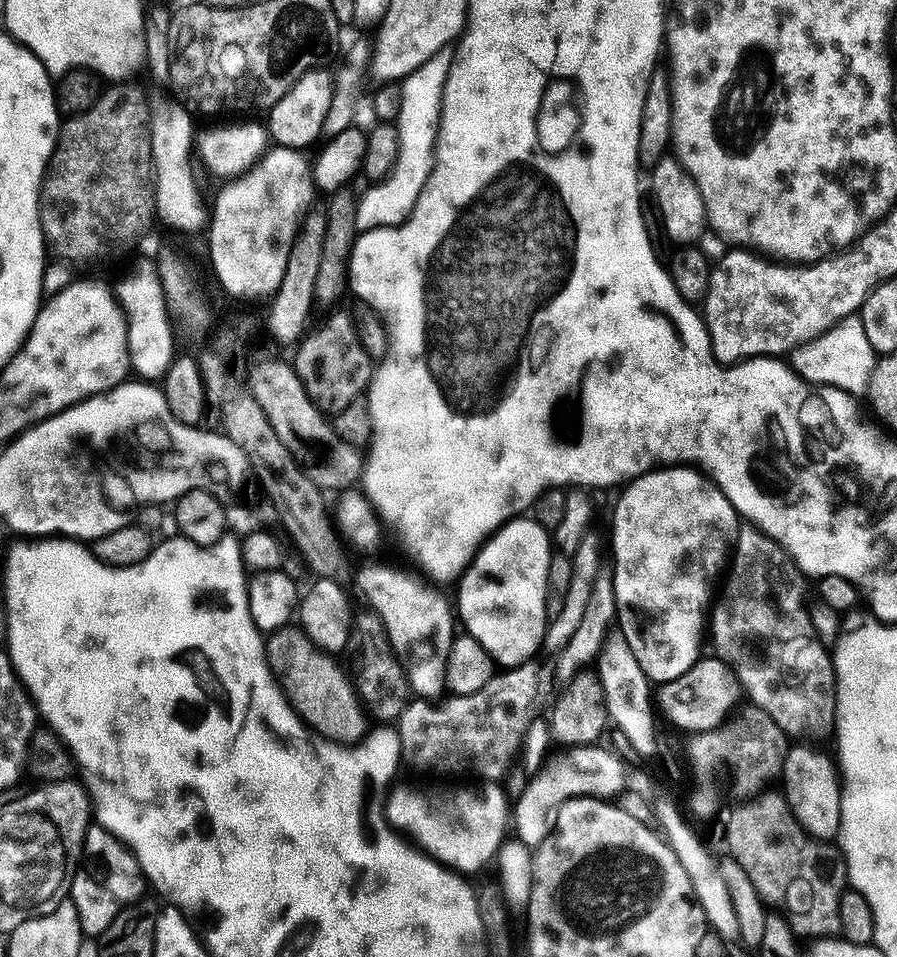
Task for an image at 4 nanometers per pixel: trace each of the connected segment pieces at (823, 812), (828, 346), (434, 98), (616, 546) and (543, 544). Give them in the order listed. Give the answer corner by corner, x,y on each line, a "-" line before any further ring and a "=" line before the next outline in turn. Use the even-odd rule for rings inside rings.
791,747
785,753
781,777
789,808
799,824
814,839
822,842
835,839
841,824
841,783
835,761
812,748
=
850,315
805,343
806,366
799,367
799,373
809,383
834,385
855,396
863,395
867,389
870,376
877,364
874,352
864,330
859,315
=
446,45
430,56
426,62
413,68
411,74
401,81
402,107
395,121
398,130
398,151
401,159
431,159
435,153
437,130
440,126
441,96
446,78
455,56
455,49
=
664,466
653,469
638,479
629,481
621,492
623,493
614,508
612,516
612,550
614,552
614,581
612,581
612,587
615,590
616,600
615,619
618,623
618,629
624,634
647,679
652,682
654,680
656,684
661,684
678,678
679,674
686,674
686,670
690,670
690,666
694,666
696,661
701,659
700,644
703,636
704,639
706,636
706,623
714,600
712,590
724,562
727,563
730,553
733,551
734,544
731,544
730,540
736,532
738,522
740,523
740,516
736,508
722,494
720,488
704,476
702,472
690,466
=
515,517
501,525
477,552
458,584
460,592
456,608
459,619
462,618
466,626
465,631
490,653
497,665
504,668
516,667
533,659
548,632
549,563
554,547
550,544
552,536
549,529
528,518

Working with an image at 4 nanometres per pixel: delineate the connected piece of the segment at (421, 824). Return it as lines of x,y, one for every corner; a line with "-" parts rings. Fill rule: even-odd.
484,782
479,786
481,788
452,788
445,796
435,796
434,793
423,792
420,788
393,787
386,796
387,823
395,831
415,841
433,861
460,874
476,872
483,864
488,864
491,860
493,863
497,859
500,846
506,839
504,827
510,824
510,801
505,795
505,789
496,782

